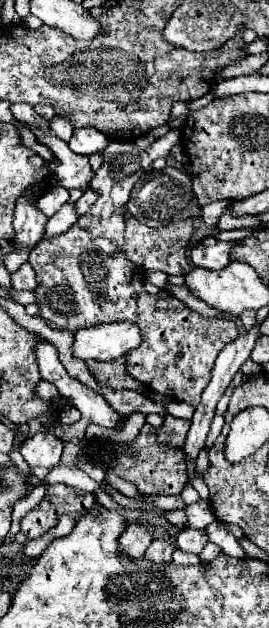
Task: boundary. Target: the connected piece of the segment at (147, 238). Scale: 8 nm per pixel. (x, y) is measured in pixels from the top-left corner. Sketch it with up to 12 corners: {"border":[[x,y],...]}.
{"border":[[124,206],[122,246],[96,238],[108,256],[122,252],[146,270],[192,270],[188,250],[194,226],[182,222],[142,226]]}

